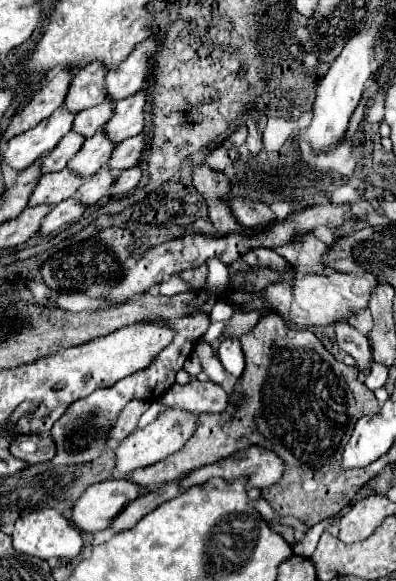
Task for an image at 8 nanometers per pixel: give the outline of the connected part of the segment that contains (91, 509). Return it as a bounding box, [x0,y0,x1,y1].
[72,478,148,532]

